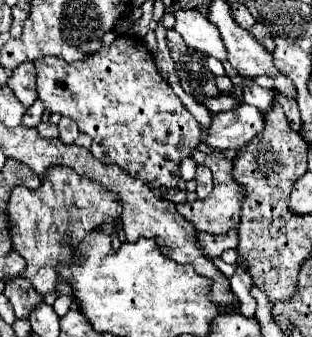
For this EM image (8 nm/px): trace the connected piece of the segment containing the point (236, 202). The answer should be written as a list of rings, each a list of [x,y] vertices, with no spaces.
[[[196,148],[190,154],[190,158],[196,164],[208,166],[212,170],[212,174],[214,174],[214,190],[204,200],[194,200],[192,204],[188,204],[188,202],[180,204],[178,206],[178,214],[184,220],[188,220],[196,230],[202,230],[202,232],[208,232],[208,234],[228,234],[230,230],[234,230],[234,228],[240,226],[240,208],[242,208],[242,200],[244,200],[242,188],[238,186],[238,182],[232,176],[234,162],[230,158],[226,158],[222,150],[212,150],[210,154],[204,154],[204,152],[200,152]]]

